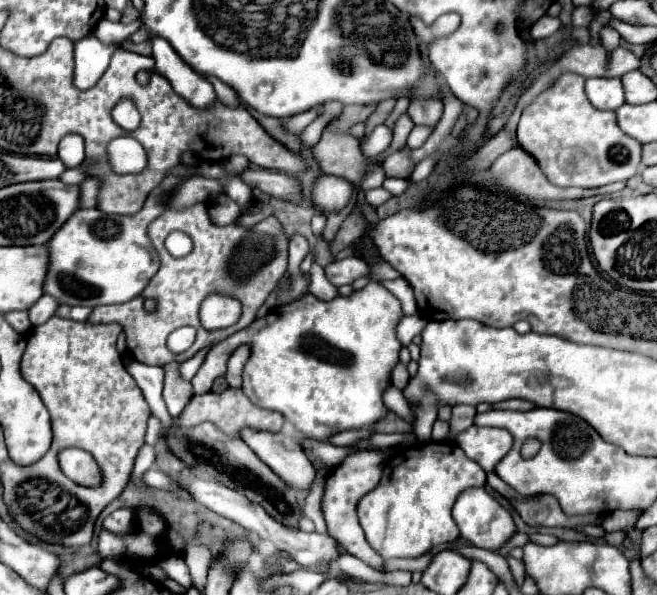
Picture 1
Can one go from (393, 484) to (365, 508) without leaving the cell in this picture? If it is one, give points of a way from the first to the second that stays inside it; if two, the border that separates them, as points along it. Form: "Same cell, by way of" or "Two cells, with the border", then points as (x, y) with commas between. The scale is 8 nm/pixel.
Same cell, by way of (366, 502)

